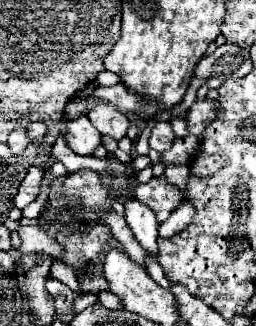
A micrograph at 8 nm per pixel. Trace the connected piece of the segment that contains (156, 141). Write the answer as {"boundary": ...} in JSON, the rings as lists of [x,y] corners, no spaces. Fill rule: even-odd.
{"boundary":[[[157,122],[151,130],[151,136],[149,136],[149,146],[157,152],[165,152],[171,148],[175,140],[175,134],[171,130],[171,124],[169,122]]]}

